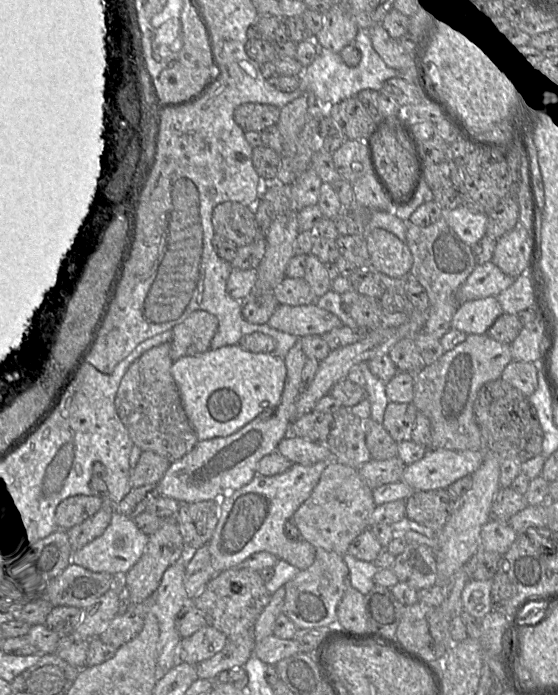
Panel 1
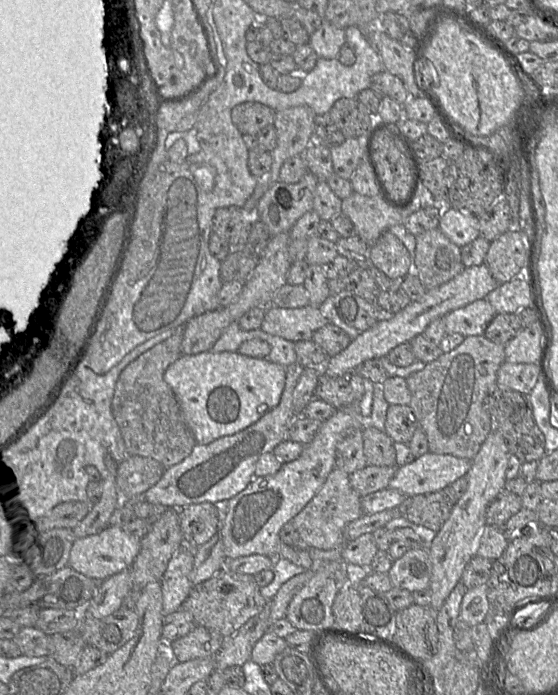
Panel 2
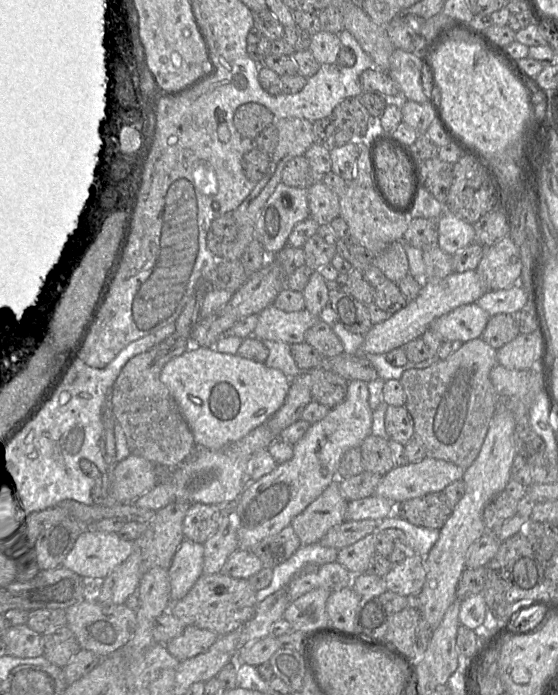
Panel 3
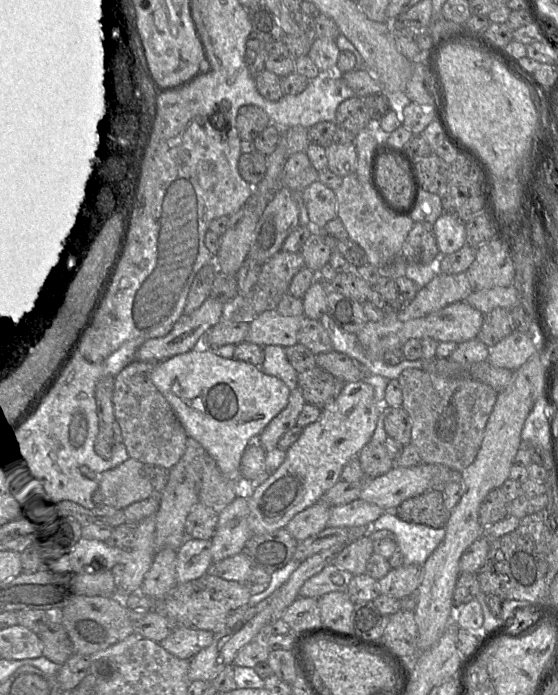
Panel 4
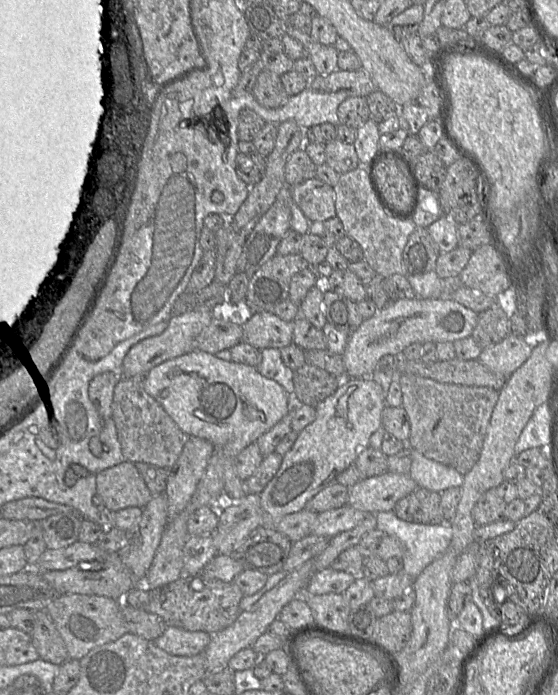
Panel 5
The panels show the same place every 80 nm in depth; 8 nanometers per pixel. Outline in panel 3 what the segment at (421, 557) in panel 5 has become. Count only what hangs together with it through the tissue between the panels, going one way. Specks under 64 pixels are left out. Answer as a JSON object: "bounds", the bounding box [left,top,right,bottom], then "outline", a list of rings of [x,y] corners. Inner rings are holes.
{"bounds":[377,513,439,557],"outline":[[[394,513],[380,520],[377,525],[377,531],[389,528],[402,530],[407,536],[409,552],[422,557],[428,554],[439,537],[439,530],[418,527],[403,520]]]}

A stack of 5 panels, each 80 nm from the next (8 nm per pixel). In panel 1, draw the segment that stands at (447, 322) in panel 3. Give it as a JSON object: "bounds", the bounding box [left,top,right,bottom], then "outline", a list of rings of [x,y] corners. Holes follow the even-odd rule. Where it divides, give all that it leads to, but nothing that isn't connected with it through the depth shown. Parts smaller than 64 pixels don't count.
{"bounds":[451,296,503,334],"outline":[[[496,296],[467,301],[459,305],[451,328],[466,334],[487,334],[488,329],[503,313]]]}

